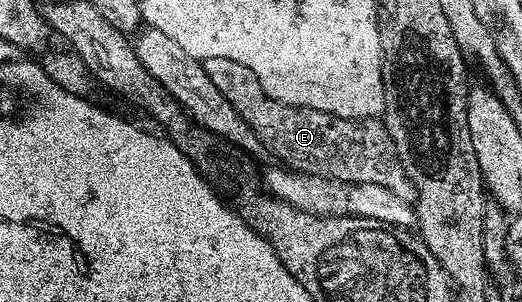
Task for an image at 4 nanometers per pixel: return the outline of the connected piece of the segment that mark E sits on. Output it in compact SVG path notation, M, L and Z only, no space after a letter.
M207 58L204 60L207 78L215 84L219 94L235 106L239 118L255 130L262 145L278 156L282 165L309 176L323 176L326 180L342 180L344 184L374 184L391 190L403 202L416 205L415 182L403 170L397 157L391 134L377 118L350 118L345 114L300 108L284 104L268 96L259 86L259 78L251 74L247 66L231 62L231 58Z

